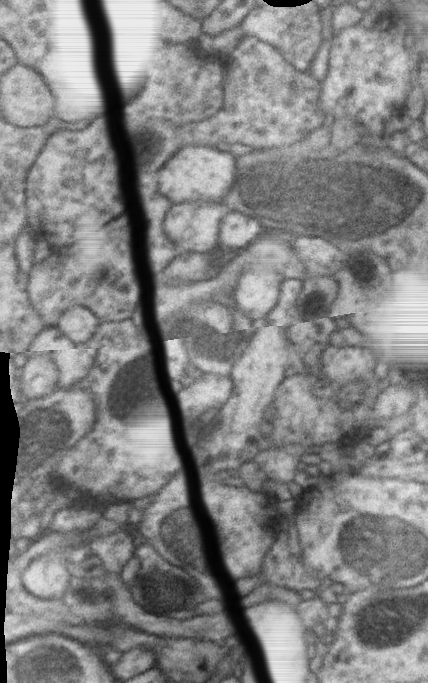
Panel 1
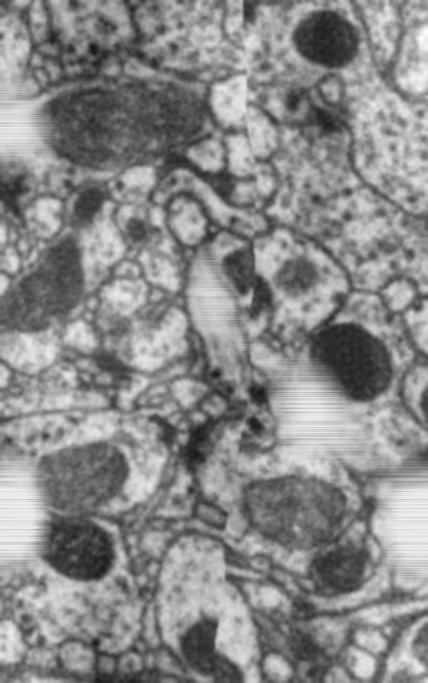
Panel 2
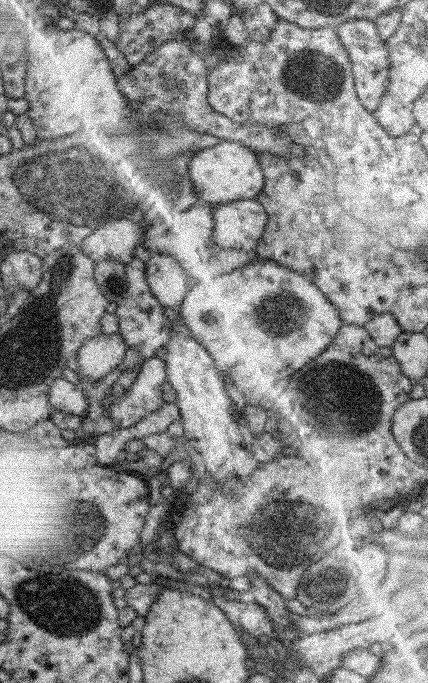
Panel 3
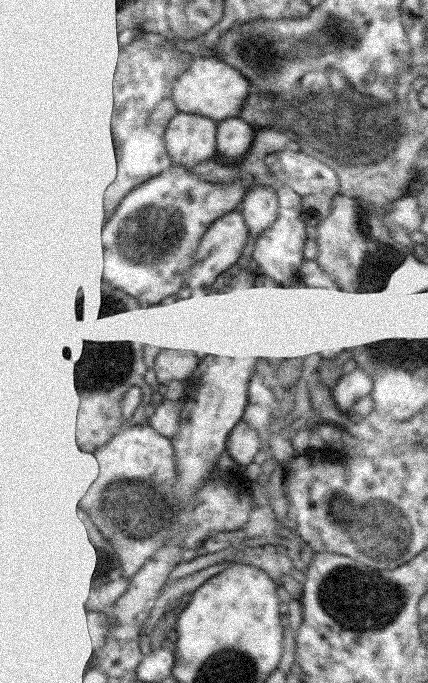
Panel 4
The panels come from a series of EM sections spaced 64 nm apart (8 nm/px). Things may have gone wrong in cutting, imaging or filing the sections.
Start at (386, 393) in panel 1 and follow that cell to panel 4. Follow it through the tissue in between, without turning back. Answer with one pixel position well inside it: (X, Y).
(346, 391)

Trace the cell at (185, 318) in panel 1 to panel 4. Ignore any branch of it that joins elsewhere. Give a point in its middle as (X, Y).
(221, 249)

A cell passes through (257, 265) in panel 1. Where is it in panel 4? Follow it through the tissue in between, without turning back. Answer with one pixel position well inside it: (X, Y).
(260, 209)

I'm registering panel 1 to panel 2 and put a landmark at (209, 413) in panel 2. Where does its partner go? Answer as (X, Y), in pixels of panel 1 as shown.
(258, 482)

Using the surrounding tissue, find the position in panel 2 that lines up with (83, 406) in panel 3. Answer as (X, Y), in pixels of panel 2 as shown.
(102, 350)

